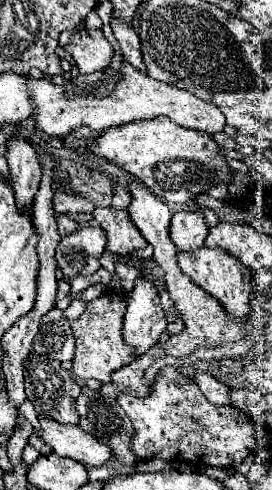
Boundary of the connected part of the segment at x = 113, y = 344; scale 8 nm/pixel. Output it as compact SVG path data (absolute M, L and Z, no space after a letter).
M107 290L99 298L87 302L87 310L79 316L79 320L71 326L75 334L75 358L73 358L73 374L79 378L95 378L103 384L111 382L111 374L125 364L135 360L131 346L123 340L123 316L127 308L127 298L121 292Z

